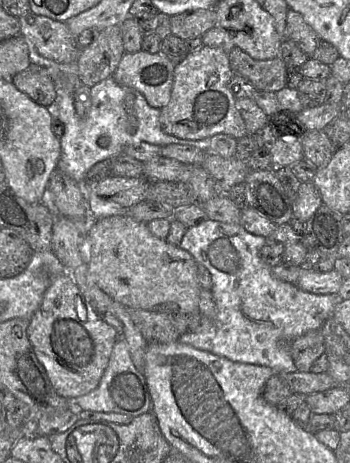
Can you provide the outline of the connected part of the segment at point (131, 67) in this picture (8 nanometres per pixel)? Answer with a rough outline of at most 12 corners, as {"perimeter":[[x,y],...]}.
{"perimeter":[[125,52],[112,77],[152,108],[170,98],[175,66],[161,52]]}

